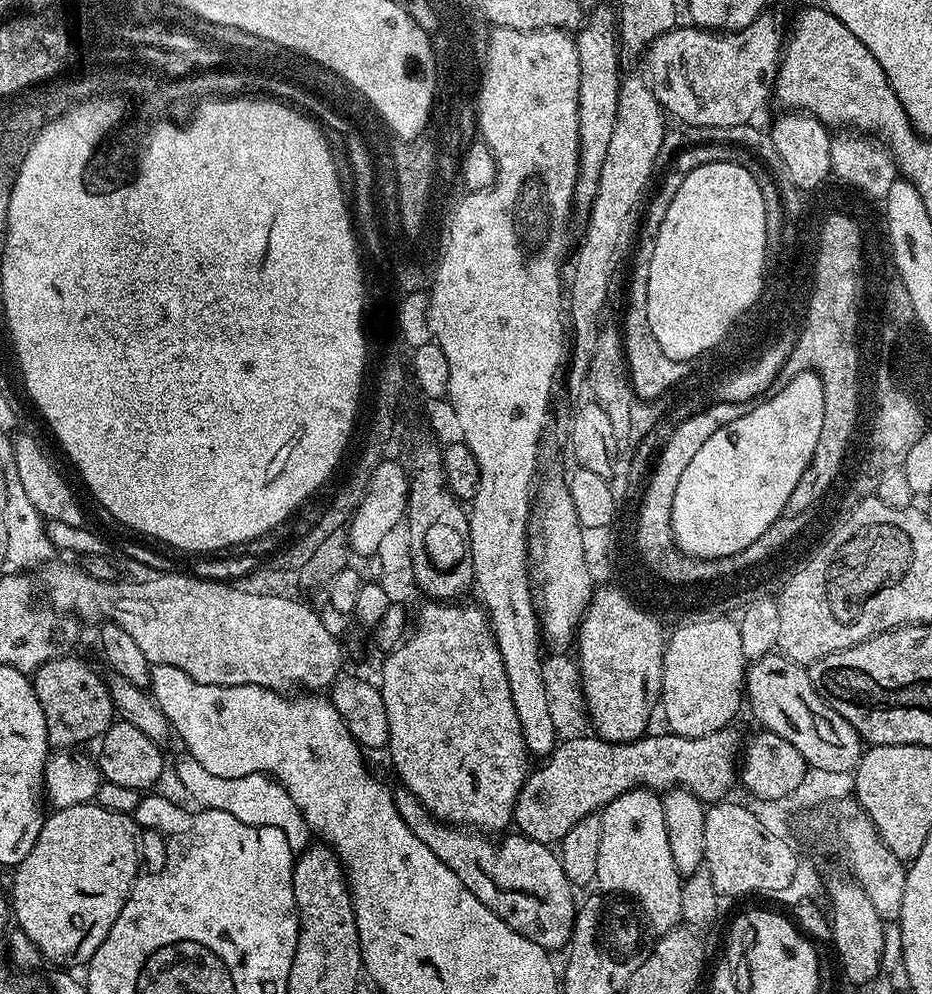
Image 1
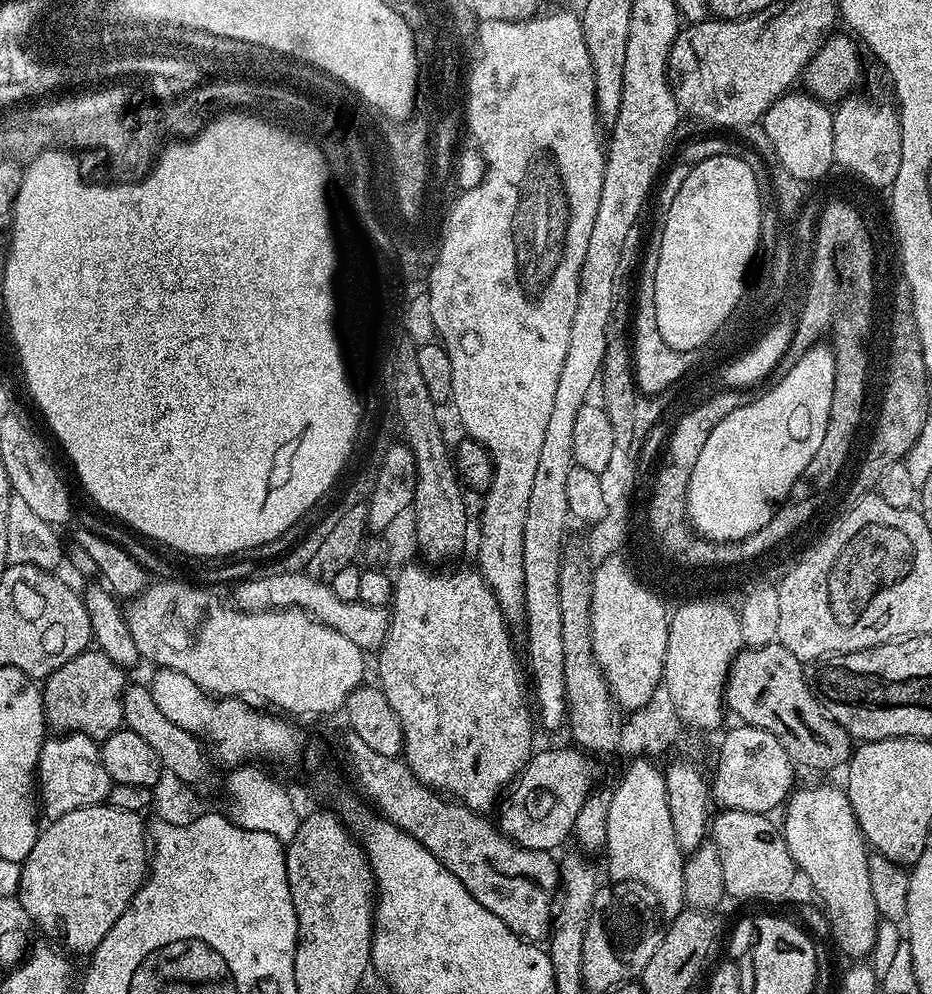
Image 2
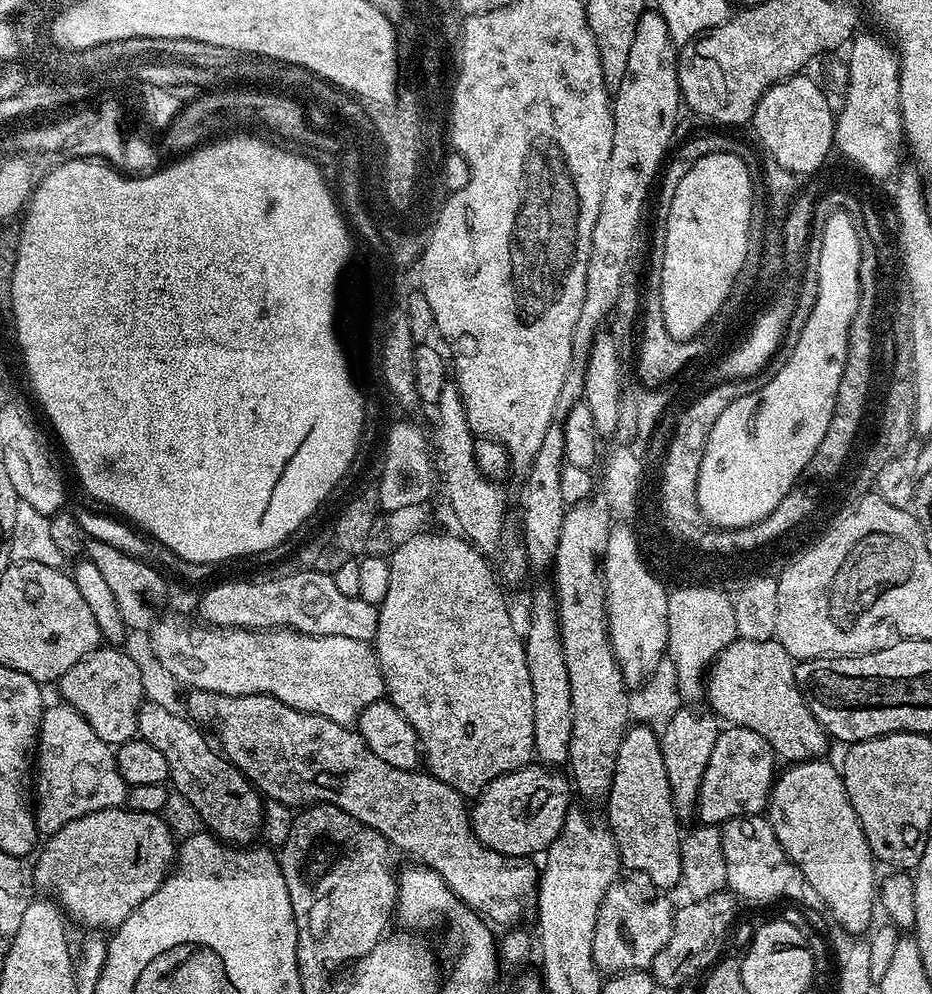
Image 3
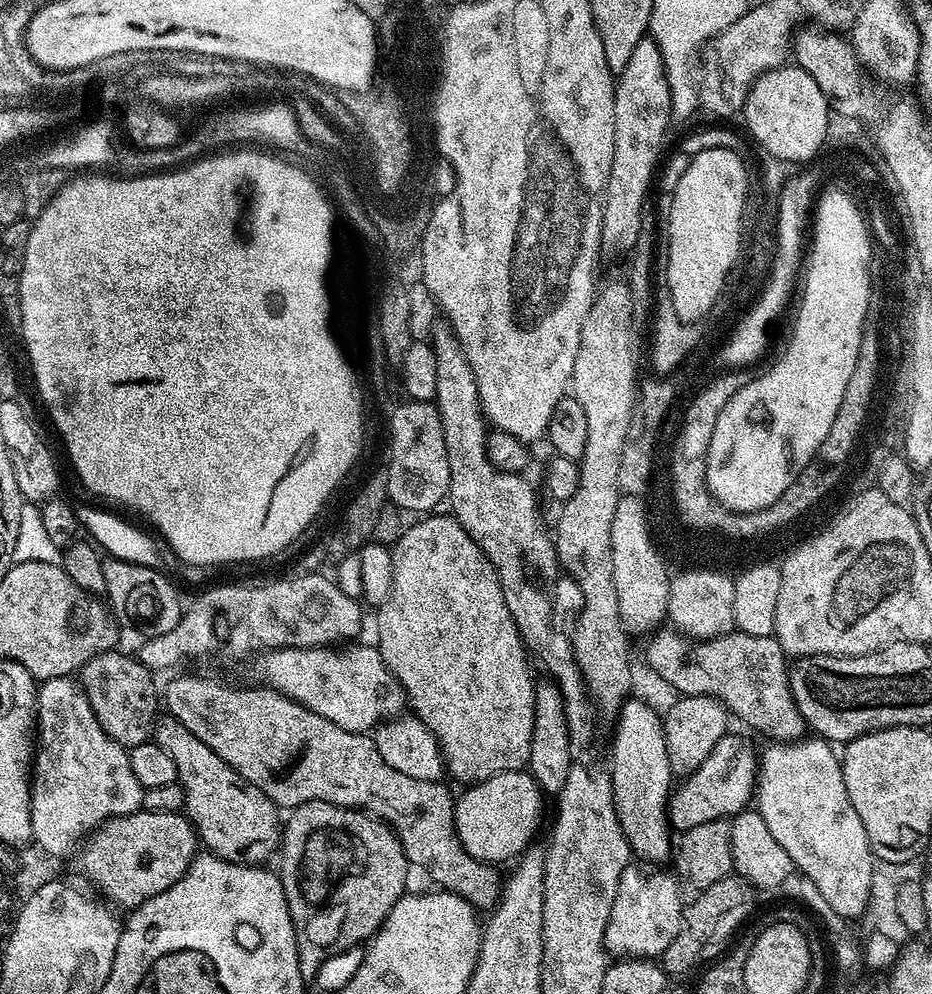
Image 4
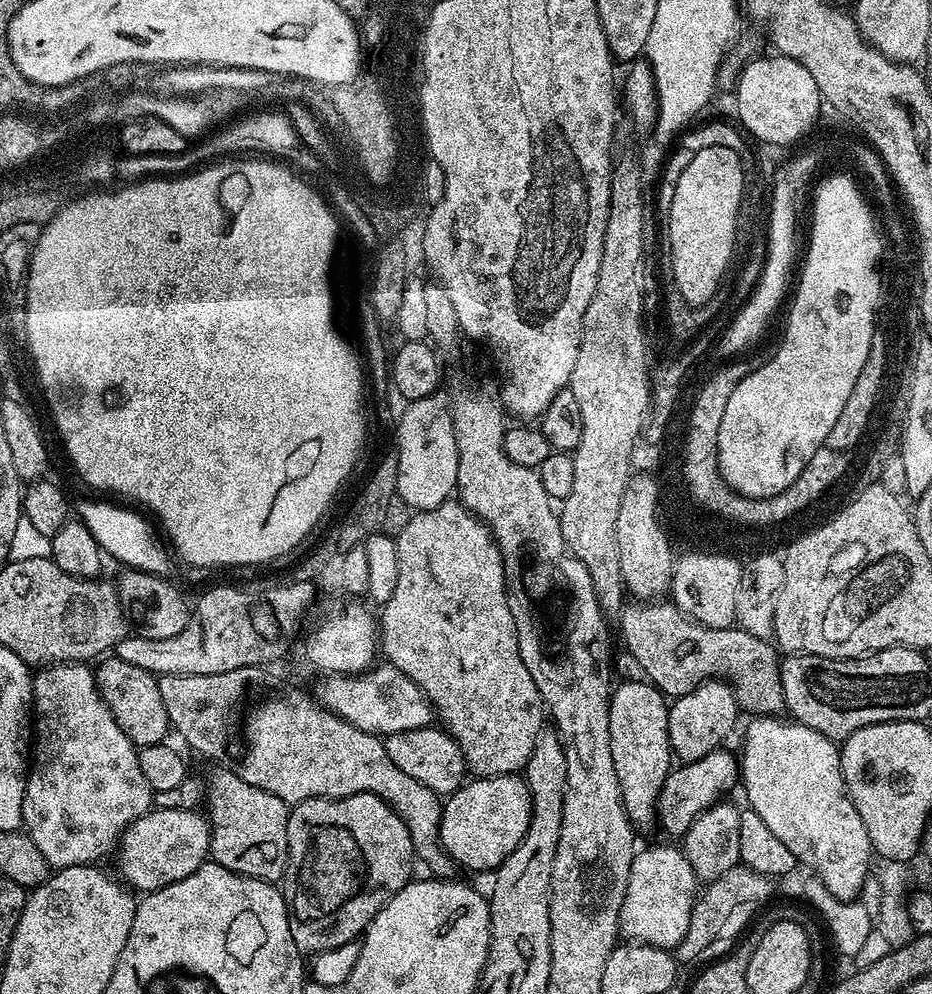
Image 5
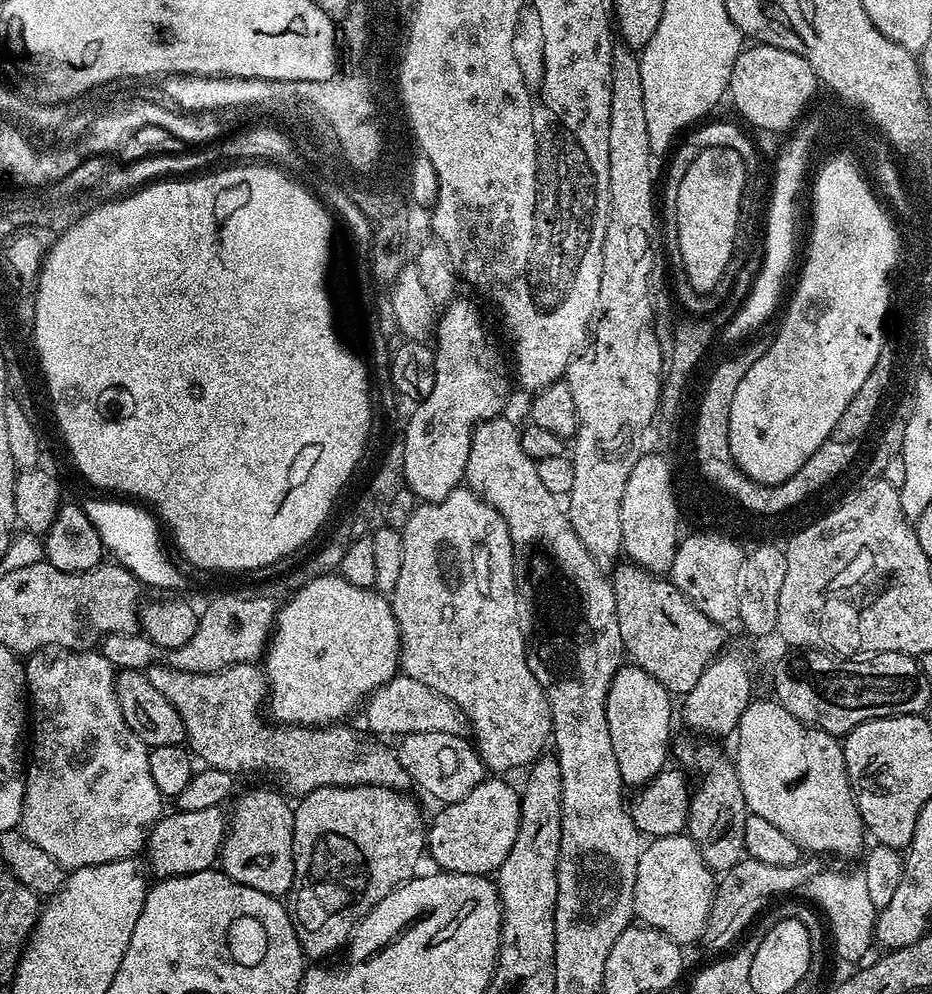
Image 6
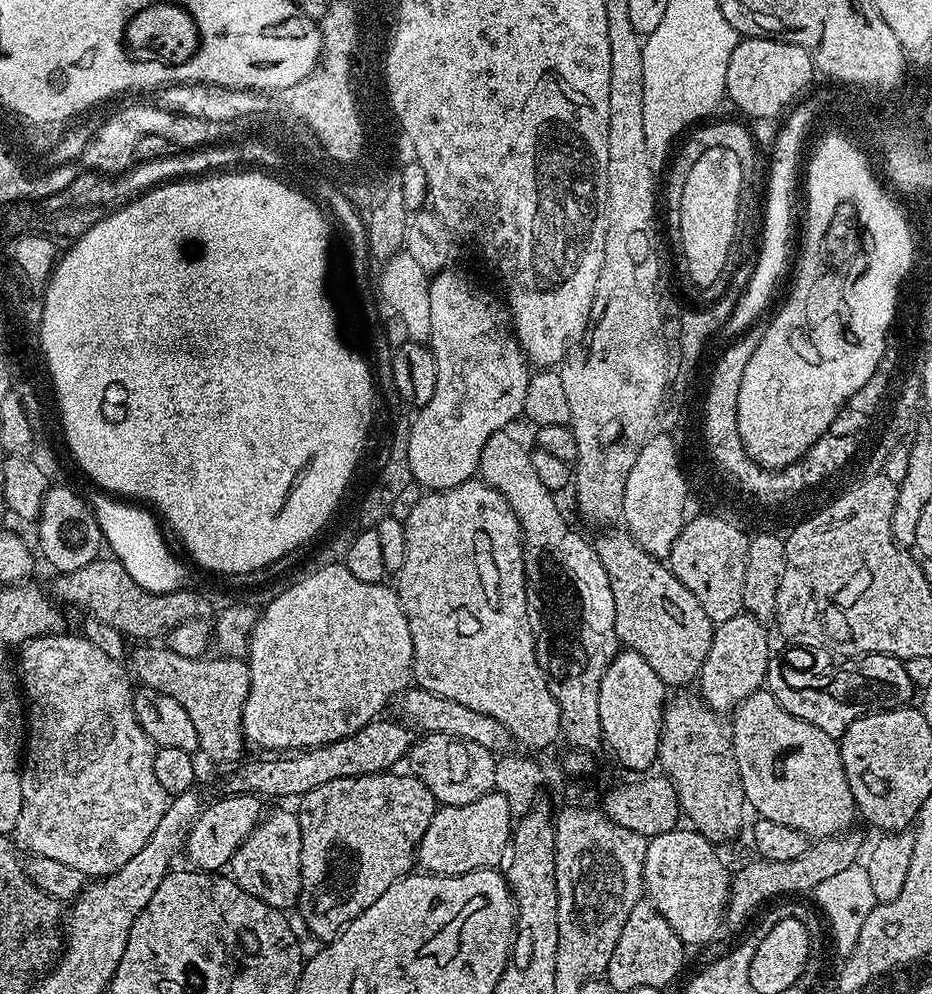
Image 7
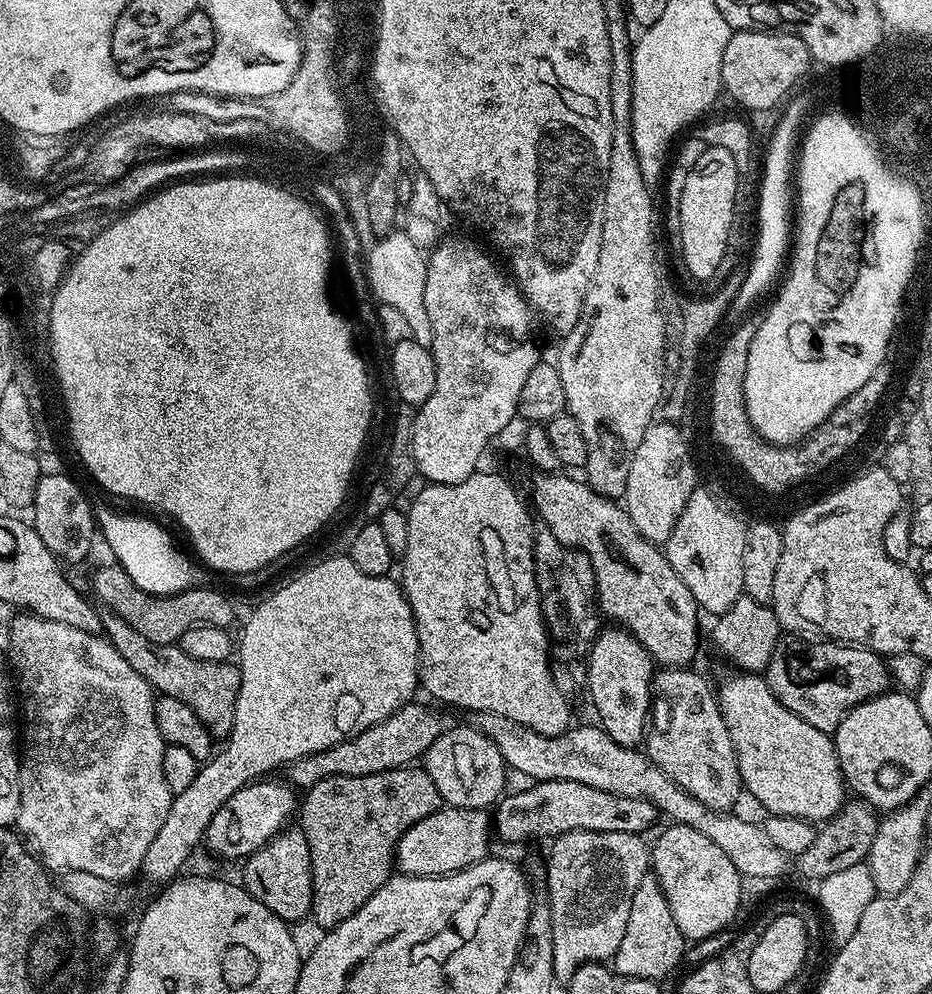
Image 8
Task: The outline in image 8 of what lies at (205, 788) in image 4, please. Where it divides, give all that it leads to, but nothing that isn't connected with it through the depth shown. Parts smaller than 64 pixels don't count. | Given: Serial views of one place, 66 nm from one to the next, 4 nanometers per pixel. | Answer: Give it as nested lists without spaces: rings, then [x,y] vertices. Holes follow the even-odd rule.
[[[299,826],[285,827],[270,843],[252,852],[243,861],[242,887],[266,910],[286,922],[300,920],[312,911],[312,855],[306,834]]]

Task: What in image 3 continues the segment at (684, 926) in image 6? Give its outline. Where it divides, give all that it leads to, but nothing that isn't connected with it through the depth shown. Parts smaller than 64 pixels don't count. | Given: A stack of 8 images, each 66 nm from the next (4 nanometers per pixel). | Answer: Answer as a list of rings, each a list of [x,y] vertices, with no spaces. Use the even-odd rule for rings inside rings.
[[[614,886],[608,891],[594,926],[594,962],[596,969],[608,976],[635,968],[651,969],[654,958],[658,958],[658,950],[670,942],[672,933],[674,904],[668,900],[639,900],[636,896],[627,900],[627,890],[620,887]]]

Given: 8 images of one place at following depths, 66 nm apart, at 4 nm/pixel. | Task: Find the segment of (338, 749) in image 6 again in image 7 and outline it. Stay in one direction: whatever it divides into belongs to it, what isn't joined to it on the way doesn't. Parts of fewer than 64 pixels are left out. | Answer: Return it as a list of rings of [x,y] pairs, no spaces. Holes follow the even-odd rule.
[[[140,646],[144,648],[131,649],[130,660],[132,656],[132,664],[130,663],[131,671],[134,673],[135,679],[139,681],[143,687],[152,688],[155,692],[166,694],[166,698],[174,698],[174,702],[179,702],[181,706],[186,706],[186,714],[190,714],[190,723],[194,726],[195,733],[198,734],[198,742],[200,743],[199,751],[205,752],[212,760],[236,760],[239,761],[243,754],[244,748],[246,749],[246,741],[244,738],[244,731],[242,730],[242,706],[246,702],[246,694],[250,686],[250,674],[248,673],[247,659],[237,658],[234,656],[220,656],[216,660],[208,660],[209,658],[201,658],[195,660],[194,658],[182,658],[182,654],[174,654],[174,650],[170,650],[167,646],[160,646],[160,648],[148,648],[152,646]]]

